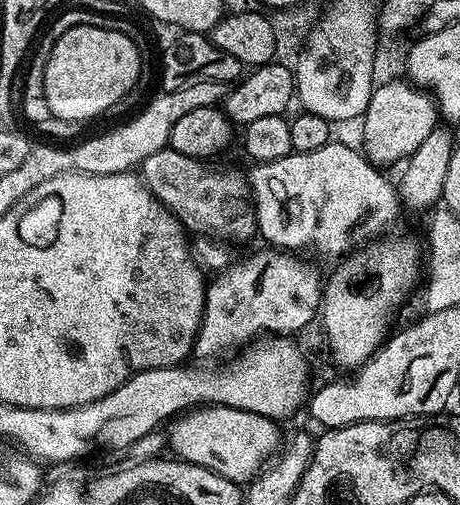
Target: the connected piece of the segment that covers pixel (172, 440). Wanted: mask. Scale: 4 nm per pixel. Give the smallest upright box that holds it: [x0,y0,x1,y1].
[167,406,283,484]

